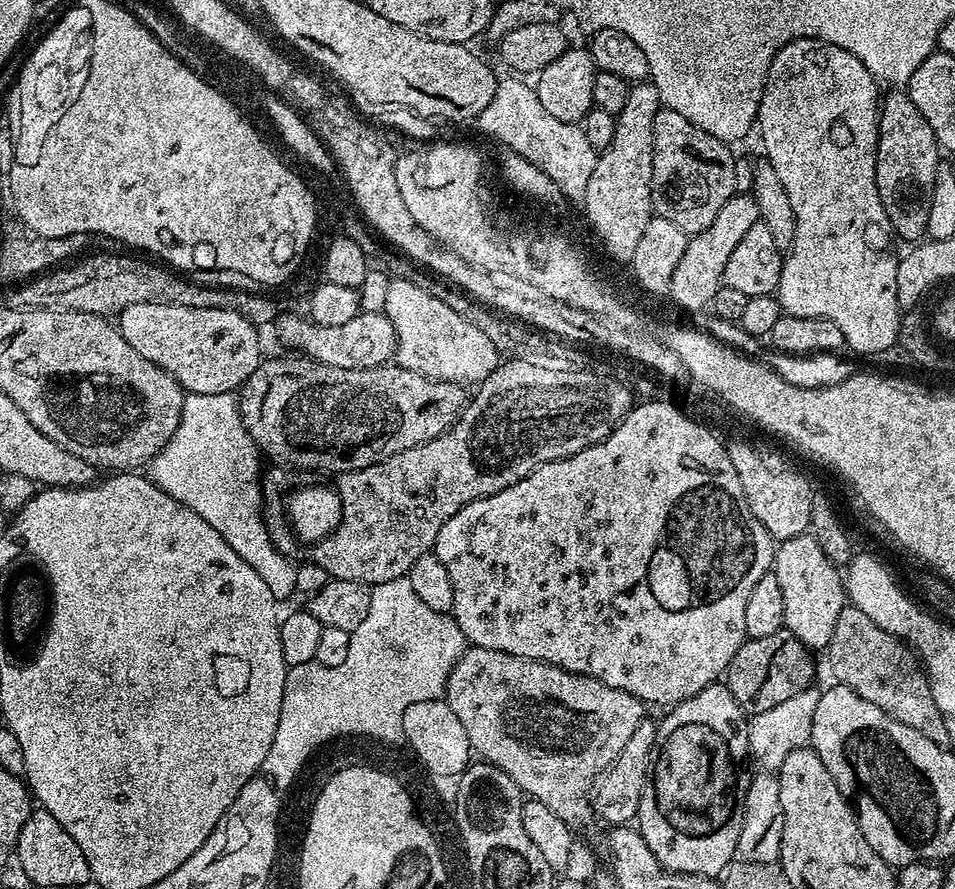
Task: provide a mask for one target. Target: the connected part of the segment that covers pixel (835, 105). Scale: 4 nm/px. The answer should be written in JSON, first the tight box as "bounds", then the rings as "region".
{"bounds":[756,40,902,357],"region":[[[792,40],[774,58],[774,62],[768,68],[768,77],[762,90],[762,102],[758,106],[756,124],[758,132],[760,128],[760,140],[764,143],[763,155],[770,166],[774,168],[778,179],[782,182],[783,190],[790,198],[790,204],[794,210],[796,219],[796,234],[793,244],[784,256],[784,265],[780,271],[780,284],[776,287],[775,295],[778,297],[781,309],[787,315],[798,318],[826,318],[838,326],[844,335],[844,343],[850,349],[861,352],[864,356],[879,357],[887,347],[894,346],[900,338],[900,324],[902,309],[898,302],[898,252],[892,249],[894,233],[890,222],[886,218],[886,210],[882,206],[882,198],[878,198],[878,186],[876,185],[876,143],[878,142],[878,125],[880,125],[881,97],[876,97],[877,81],[846,50],[842,50],[833,44],[827,44],[821,40]]]}

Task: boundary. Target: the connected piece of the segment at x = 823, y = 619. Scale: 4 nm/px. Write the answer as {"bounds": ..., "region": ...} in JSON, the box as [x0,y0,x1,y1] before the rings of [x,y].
{"bounds":[774,534,846,650],"region":[[[805,534],[779,541],[774,552],[774,571],[782,586],[782,602],[786,602],[784,628],[810,650],[827,649],[838,614],[846,607],[846,584],[841,569],[826,556],[812,535]]]}

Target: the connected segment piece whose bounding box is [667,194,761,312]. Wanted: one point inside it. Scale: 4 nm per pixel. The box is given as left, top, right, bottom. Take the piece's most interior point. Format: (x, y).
(699, 276)

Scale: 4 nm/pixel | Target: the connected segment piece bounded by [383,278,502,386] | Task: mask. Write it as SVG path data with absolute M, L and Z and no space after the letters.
M389 279L383 314L393 324L396 335L394 360L401 368L414 370L431 380L476 386L502 363L501 354L476 325L466 322L444 302L422 290L422 286L414 286L414 282Z

